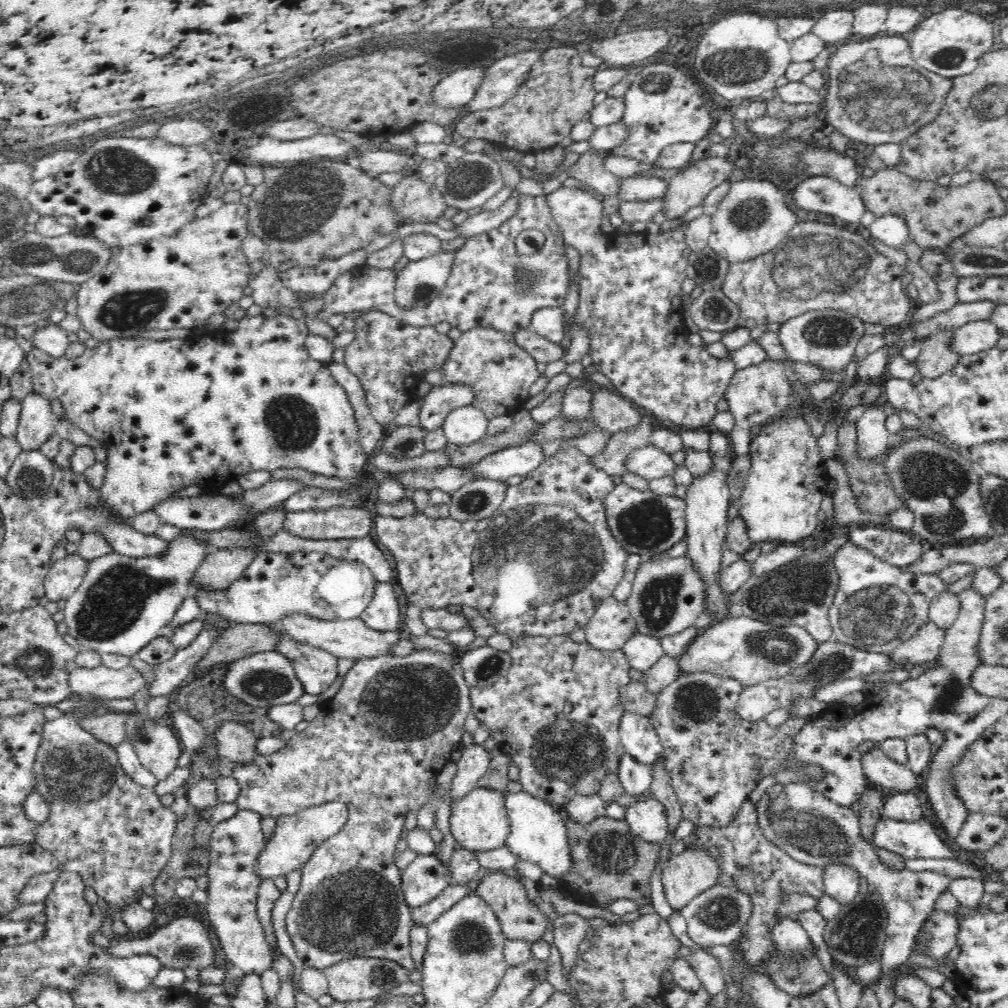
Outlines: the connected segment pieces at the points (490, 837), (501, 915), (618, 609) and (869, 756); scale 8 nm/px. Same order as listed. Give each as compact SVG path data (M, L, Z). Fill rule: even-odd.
M483 787L472 790L466 798L453 802L449 823L450 834L455 838L456 844L466 850L480 852L506 846L509 822L504 806L504 794Z
M493 871L482 879L475 893L492 907L508 939L520 939L531 944L544 936L548 918L540 912L534 902L528 899L526 889L520 881L512 878L507 871Z
M614 597L605 598L585 626L585 637L595 649L620 650L637 632L637 624L627 604Z
M878 746L866 754L859 755L859 758L865 778L869 785L876 789L894 789L902 793L918 790L921 777L914 774L907 765L888 758Z

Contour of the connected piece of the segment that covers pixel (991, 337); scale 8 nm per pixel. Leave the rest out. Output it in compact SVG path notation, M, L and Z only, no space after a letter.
M989 319L978 320L958 327L950 343L952 343L952 349L962 356L996 346L1001 335L1000 329L996 328Z

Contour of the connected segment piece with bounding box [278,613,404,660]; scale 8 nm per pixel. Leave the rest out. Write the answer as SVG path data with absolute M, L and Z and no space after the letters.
M294 613L285 616L279 622L284 634L291 636L294 640L307 645L325 650L336 658L348 657L348 659L363 659L368 657L379 657L394 655L391 648L397 645L404 632L400 631L377 631L372 630L366 623L358 618L348 620L322 620L310 617L304 613Z

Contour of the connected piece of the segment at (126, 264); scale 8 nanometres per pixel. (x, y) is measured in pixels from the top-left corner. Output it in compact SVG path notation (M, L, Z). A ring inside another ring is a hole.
M238 202L226 203L218 210L215 210L211 215L205 217L196 217L194 220L186 223L186 226L182 226L182 230L178 230L174 236L170 238L160 238L150 242L144 242L144 244L134 244L134 246L116 246L112 247L112 260L110 264L106 266L104 272L96 274L93 278L90 278L88 282L81 284L77 294L78 301L78 319L82 323L81 328L87 330L92 338L100 340L100 342L106 342L112 339L130 338L133 336L140 336L140 332L145 330L170 330L170 328L193 328L198 326L204 326L206 321L213 315L224 313L230 306L237 304L242 297L244 297L244 289L250 282L250 262L244 251L242 251L242 240L248 236L249 232L249 214L247 206Z

